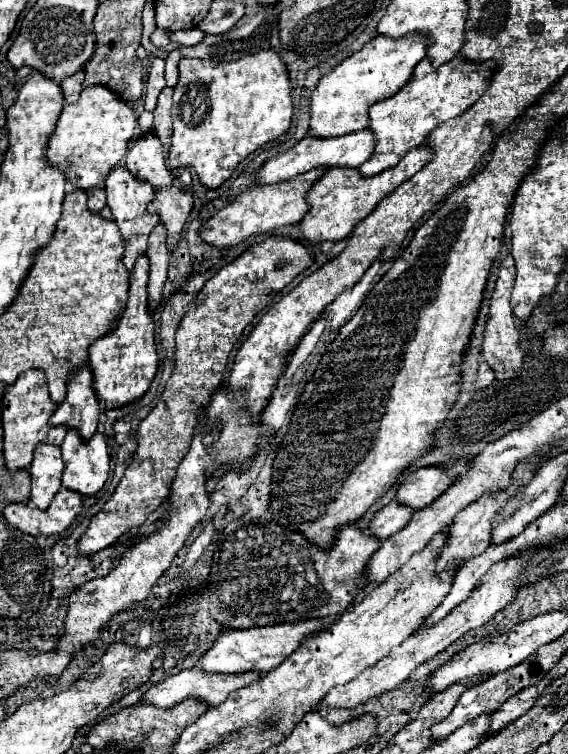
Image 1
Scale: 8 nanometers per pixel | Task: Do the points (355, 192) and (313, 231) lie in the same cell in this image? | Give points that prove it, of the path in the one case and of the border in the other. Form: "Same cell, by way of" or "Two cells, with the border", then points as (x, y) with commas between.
Same cell, by way of (331, 210)

